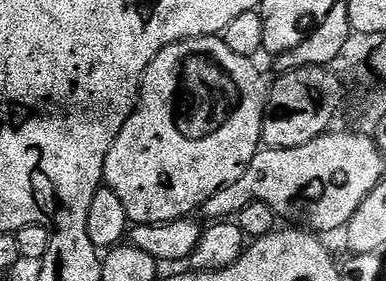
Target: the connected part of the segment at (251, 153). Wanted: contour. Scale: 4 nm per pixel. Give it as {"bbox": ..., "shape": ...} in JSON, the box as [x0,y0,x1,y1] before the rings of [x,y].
{"bbox":[102,35,268,224],"shape":[[[205,35],[199,39],[181,39],[160,49],[160,53],[156,53],[156,57],[142,74],[134,111],[128,117],[120,137],[116,137],[112,149],[108,149],[108,157],[104,161],[104,173],[102,174],[105,186],[110,187],[112,193],[116,193],[116,197],[120,197],[120,201],[124,205],[124,213],[128,213],[131,224],[171,223],[177,219],[193,216],[206,204],[208,197],[212,197],[212,193],[232,185],[232,181],[240,181],[240,177],[244,177],[248,165],[252,165],[252,161],[258,156],[258,152],[263,146],[262,126],[268,110],[268,95],[264,87],[262,91],[262,75],[254,68],[254,62],[253,58],[245,59],[240,57],[240,53],[232,53],[232,49],[228,49],[225,41],[216,35]]]}

